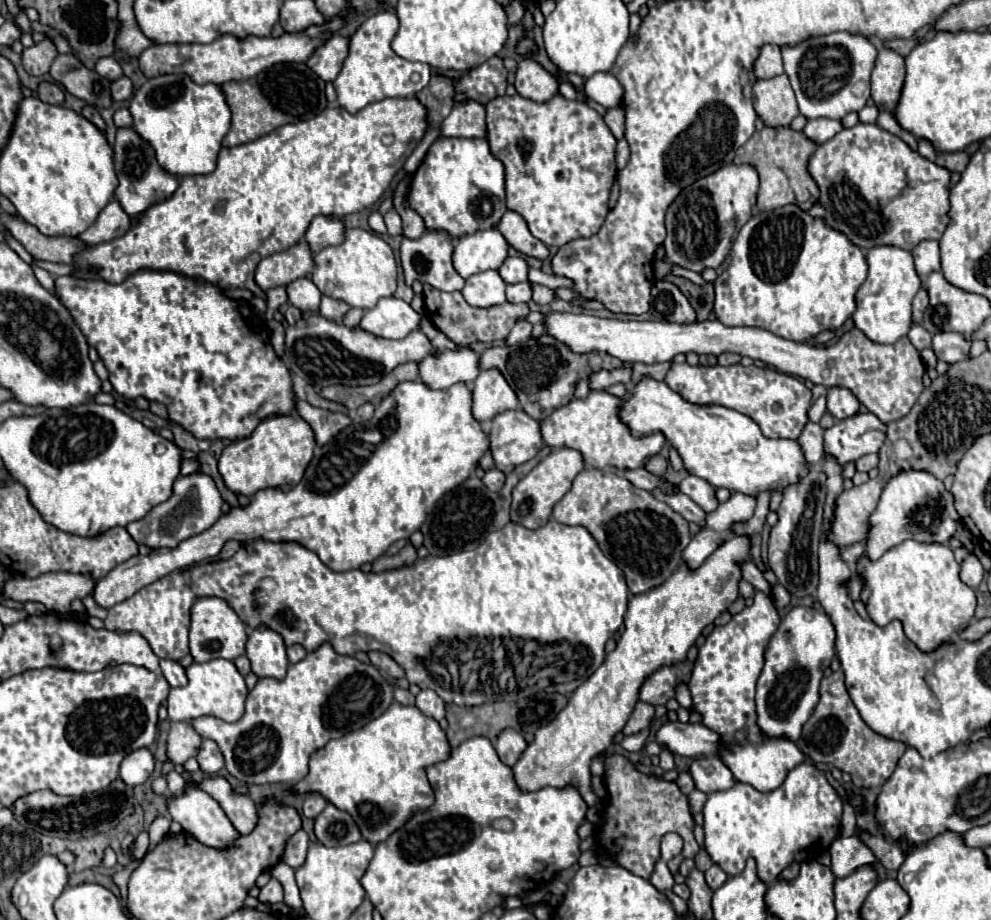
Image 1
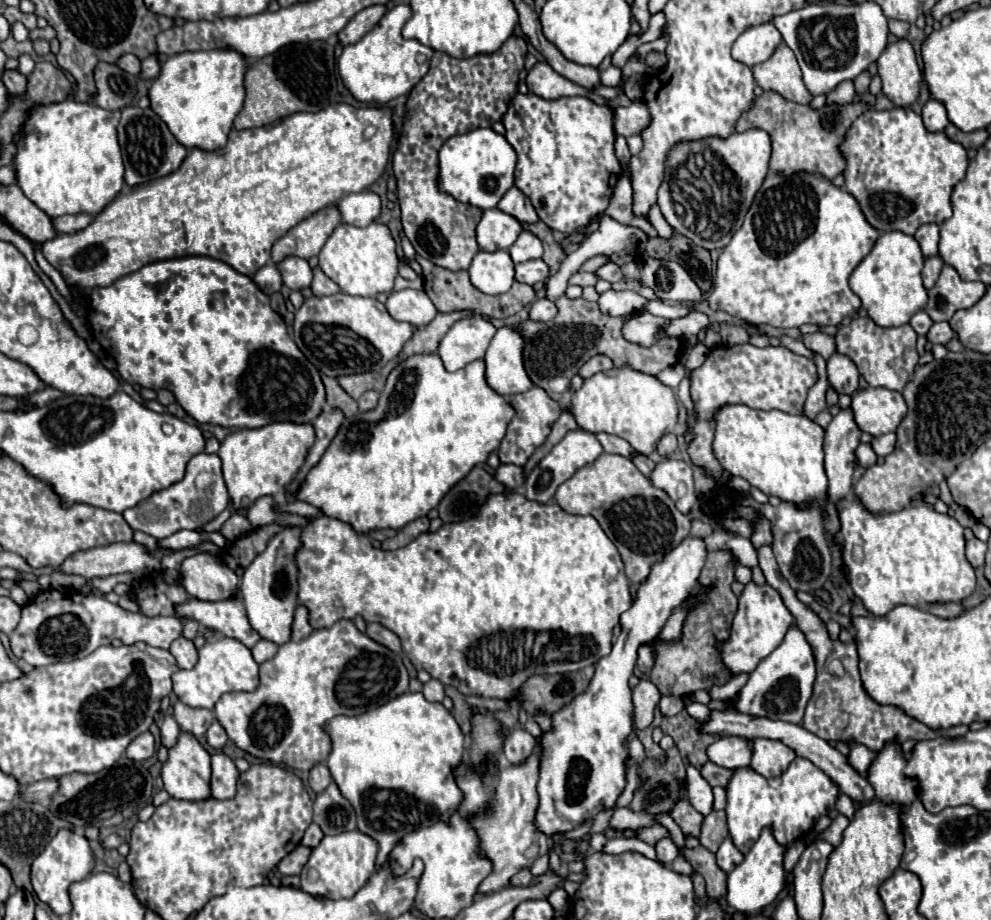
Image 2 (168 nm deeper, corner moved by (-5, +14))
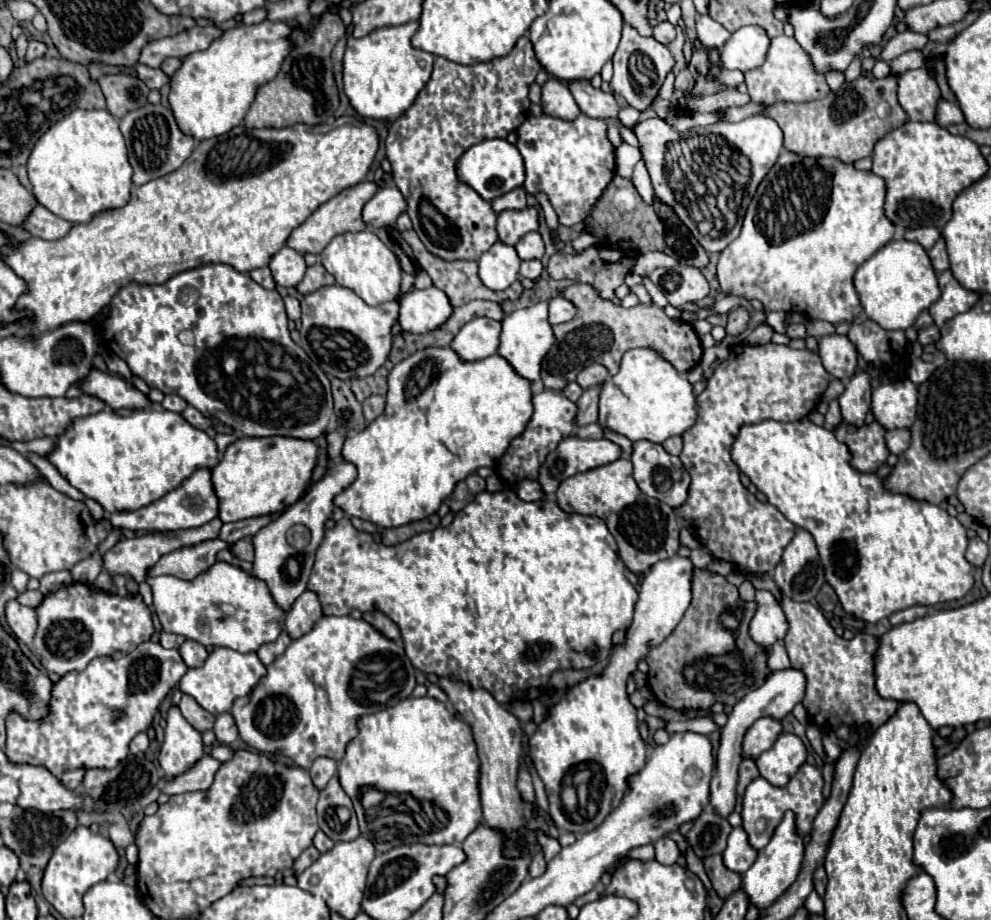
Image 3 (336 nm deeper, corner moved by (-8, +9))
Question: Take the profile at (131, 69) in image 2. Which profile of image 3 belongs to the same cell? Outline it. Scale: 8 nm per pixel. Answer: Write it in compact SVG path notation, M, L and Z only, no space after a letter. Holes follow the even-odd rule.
M137 65L137 73L139 73L139 79L145 81L145 85L149 89L161 89L163 85L167 85L171 81L171 77L167 73L163 73L161 69L151 69L145 65Z

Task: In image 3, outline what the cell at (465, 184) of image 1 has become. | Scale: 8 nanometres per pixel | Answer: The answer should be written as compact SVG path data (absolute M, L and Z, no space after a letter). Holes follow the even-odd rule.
M485 139L463 153L463 157L457 163L457 175L461 181L471 185L485 201L493 201L495 197L501 197L511 189L523 185L525 167L523 157L515 145L511 145L505 139Z

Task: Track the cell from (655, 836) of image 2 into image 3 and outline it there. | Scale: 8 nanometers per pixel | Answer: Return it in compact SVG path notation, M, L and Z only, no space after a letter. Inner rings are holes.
M721 855L705 859L703 865L705 865L705 873L709 875L709 879L713 883L713 889L717 891L719 897L727 899L731 893L735 893L741 887L741 875L735 873L735 871L729 871L723 865L723 857Z

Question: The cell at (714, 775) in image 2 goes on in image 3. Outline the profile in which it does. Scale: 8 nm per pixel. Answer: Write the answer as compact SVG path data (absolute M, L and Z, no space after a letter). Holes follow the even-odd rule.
M745 757L743 763L739 765L739 785L737 785L739 797L745 793L745 787L747 787L753 779L757 779L757 777L759 777L759 769L757 769L757 765L755 765L755 759Z

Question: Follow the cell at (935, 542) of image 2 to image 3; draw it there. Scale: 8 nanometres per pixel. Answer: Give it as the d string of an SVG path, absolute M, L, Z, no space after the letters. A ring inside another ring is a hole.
M807 417L801 421L793 421L793 423L779 423L779 421L769 419L769 421L757 423L757 425L745 425L745 427L741 427L741 431L733 443L731 455L733 455L733 461L737 463L737 467L751 479L751 483L767 497L767 501L771 505L775 505L793 525L811 533L815 545L817 545L817 551L819 551L819 561L821 561L823 571L825 571L825 581L835 589L841 607L847 613L855 615L857 619L877 623L877 621L893 615L895 611L901 611L901 609L907 609L913 605L935 605L935 603L943 603L943 601L957 601L963 595L967 595L969 589L973 587L973 567L965 559L965 549L967 549L965 527L955 517L951 517L945 509L941 509L933 503L927 503L927 501L917 501L917 499L907 497L907 495L891 493L889 489L885 489L885 483L879 475L861 473L861 471L853 469L851 467L851 453L849 453L847 445L839 443L831 431L811 423Z

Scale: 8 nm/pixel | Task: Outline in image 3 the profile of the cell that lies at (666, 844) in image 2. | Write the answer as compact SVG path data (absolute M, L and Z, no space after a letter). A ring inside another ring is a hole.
M663 837L655 843L655 859L663 865L673 865L679 857L679 849L671 837Z

